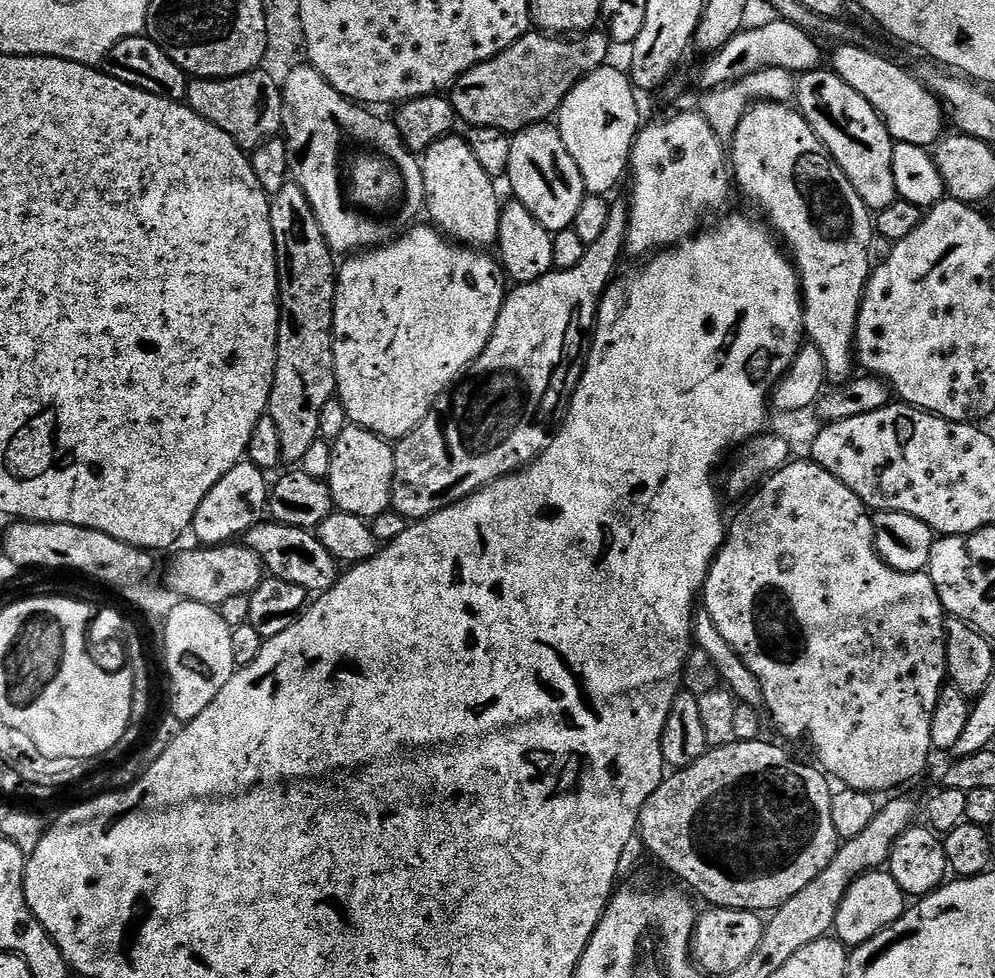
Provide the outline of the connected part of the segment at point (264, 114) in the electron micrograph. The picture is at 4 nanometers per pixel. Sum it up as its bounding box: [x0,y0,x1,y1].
[186,70,284,154]

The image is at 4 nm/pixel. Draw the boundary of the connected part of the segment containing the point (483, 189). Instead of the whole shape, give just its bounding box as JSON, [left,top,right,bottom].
[422,134,502,250]

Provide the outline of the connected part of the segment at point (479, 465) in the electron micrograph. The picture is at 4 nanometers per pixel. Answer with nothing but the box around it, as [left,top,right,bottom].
[391,203,630,522]

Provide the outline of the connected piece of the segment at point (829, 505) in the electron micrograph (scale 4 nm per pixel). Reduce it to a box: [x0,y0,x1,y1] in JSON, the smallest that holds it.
[702,458,948,794]

